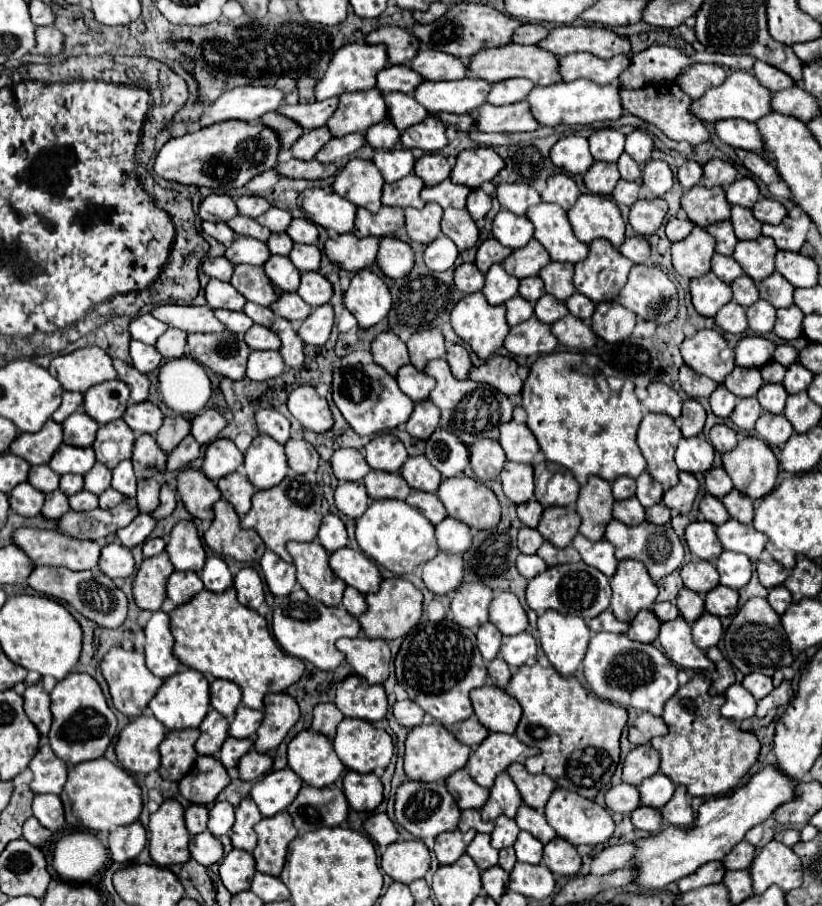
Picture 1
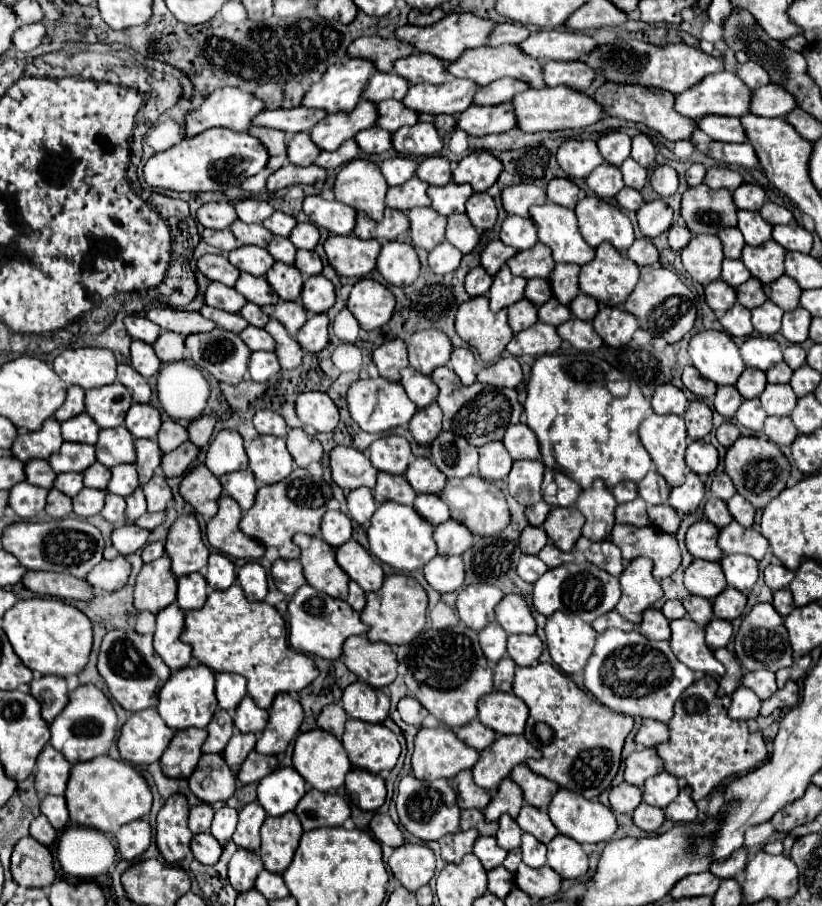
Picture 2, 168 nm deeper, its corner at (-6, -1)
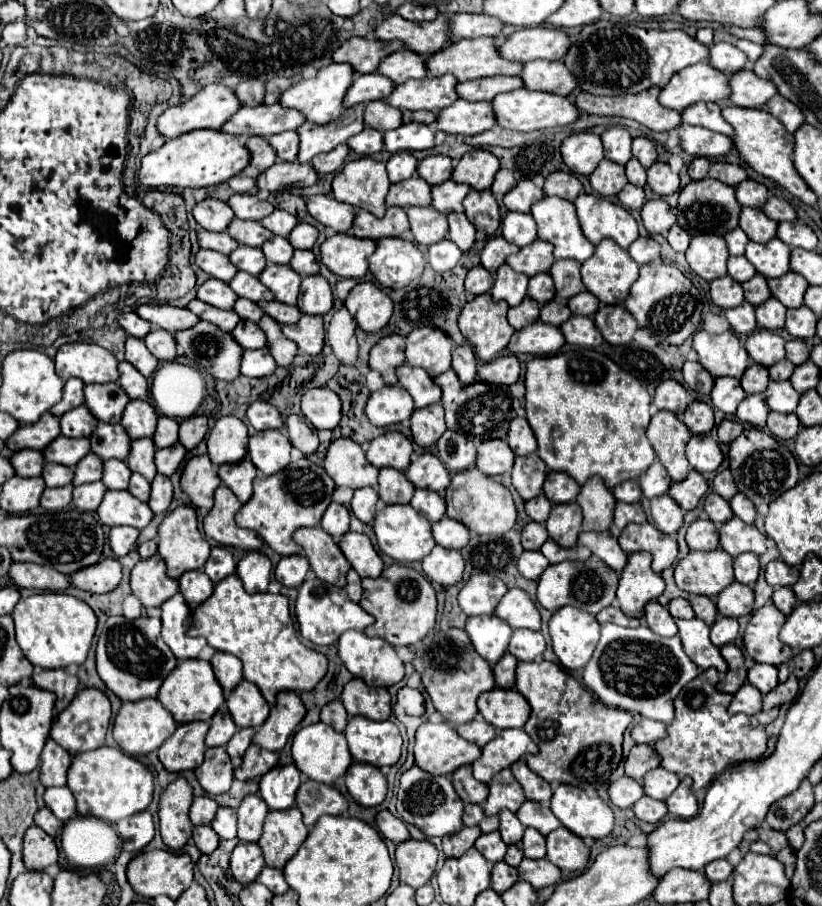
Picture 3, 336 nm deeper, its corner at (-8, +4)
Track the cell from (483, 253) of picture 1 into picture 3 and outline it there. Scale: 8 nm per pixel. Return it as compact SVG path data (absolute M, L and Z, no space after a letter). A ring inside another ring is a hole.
M502 236L492 238L492 240L488 240L488 244L482 250L482 266L494 274L506 262L506 258L516 252L518 252L518 248L512 246L510 242L506 242Z

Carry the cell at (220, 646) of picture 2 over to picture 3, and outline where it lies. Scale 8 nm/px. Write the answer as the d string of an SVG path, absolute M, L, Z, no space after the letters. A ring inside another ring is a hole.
M236 574L218 582L212 598L194 610L188 634L204 636L212 648L240 658L244 680L256 684L270 706L276 704L280 690L314 690L328 670L328 658L300 642L288 596L270 592L248 594Z

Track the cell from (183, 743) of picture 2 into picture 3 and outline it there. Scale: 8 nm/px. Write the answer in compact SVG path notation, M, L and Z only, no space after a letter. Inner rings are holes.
M188 722L180 724L176 732L158 748L158 758L168 772L194 770L204 762L208 724L206 722Z

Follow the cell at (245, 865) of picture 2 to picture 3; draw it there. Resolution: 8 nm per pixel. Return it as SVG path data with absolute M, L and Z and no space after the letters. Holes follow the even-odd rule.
M240 842L234 850L232 850L232 858L230 858L230 870L232 876L242 884L250 884L258 878L258 874L264 868L264 856L258 844L244 844Z

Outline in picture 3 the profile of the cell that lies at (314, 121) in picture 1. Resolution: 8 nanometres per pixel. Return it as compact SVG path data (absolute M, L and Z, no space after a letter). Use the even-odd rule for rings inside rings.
M280 104L274 106L242 106L220 130L232 136L272 136L286 130L296 130L304 124L304 118L296 110L284 110Z

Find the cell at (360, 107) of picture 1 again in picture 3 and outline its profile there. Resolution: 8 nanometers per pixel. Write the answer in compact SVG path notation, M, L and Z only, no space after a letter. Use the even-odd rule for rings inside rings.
M358 104L358 106L352 106L348 110L344 110L344 114L336 120L336 122L330 122L328 126L308 126L308 122L304 122L296 132L300 136L300 150L298 150L298 162L302 164L308 164L316 154L322 154L322 152L330 152L334 150L338 144L344 144L348 138L352 138L354 134L358 134L360 130L364 130L364 104Z

